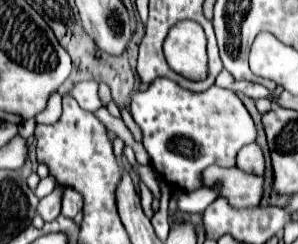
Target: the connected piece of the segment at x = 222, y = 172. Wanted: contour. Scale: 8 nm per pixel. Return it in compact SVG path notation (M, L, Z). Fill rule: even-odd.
M208 167L208 171L204 171L204 181L206 187L214 187L214 183L220 181L220 195L226 197L234 207L256 207L264 195L264 177L250 175L238 167Z

